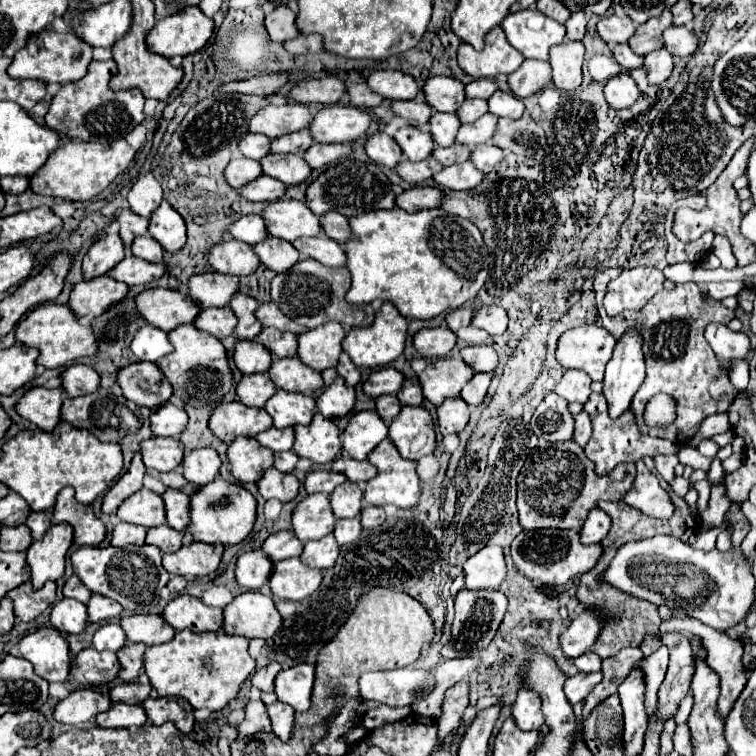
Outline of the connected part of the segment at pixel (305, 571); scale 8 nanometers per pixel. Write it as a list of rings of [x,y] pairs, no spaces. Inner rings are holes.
[[[285,559],[275,563],[269,587],[279,599],[301,601],[319,589],[321,577],[321,569],[307,567],[299,559]]]

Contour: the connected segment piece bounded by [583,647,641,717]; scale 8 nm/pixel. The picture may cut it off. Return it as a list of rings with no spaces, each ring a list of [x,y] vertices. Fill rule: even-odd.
[[[625,647],[625,649],[621,649],[621,653],[609,657],[609,659],[603,659],[603,669],[601,669],[603,671],[603,681],[585,699],[583,717],[587,717],[595,705],[599,705],[601,701],[605,701],[609,695],[613,695],[617,691],[619,683],[627,677],[631,667],[639,659],[641,659],[639,647]]]

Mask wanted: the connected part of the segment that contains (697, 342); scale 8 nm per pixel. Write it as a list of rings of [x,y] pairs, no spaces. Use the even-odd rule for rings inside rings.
[[[621,267],[597,269],[595,281],[593,281],[593,291],[597,295],[597,309],[599,309],[601,325],[617,341],[629,329],[637,329],[641,333],[641,339],[643,339],[647,377],[633,397],[631,411],[635,413],[635,421],[642,434],[651,435],[651,437],[663,437],[663,439],[673,441],[675,445],[683,445],[699,431],[701,423],[709,415],[727,411],[731,401],[737,397],[737,391],[729,383],[727,371],[719,365],[711,345],[705,339],[705,327],[709,323],[729,323],[735,317],[735,311],[725,309],[719,303],[703,303],[699,287],[695,283],[685,283],[685,285],[677,285],[673,291],[663,289],[639,313],[621,313],[617,317],[609,317],[603,309],[605,287],[621,271],[623,271]],[[655,393],[669,393],[677,399],[677,425],[667,427],[667,429],[650,429],[645,425],[643,405]]]

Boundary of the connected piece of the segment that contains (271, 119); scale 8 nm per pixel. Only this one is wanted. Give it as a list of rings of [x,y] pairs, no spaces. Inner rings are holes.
[[[287,103],[287,105],[267,105],[261,109],[249,125],[251,133],[263,133],[271,139],[281,137],[279,133],[295,133],[309,127],[313,113],[301,103]]]

